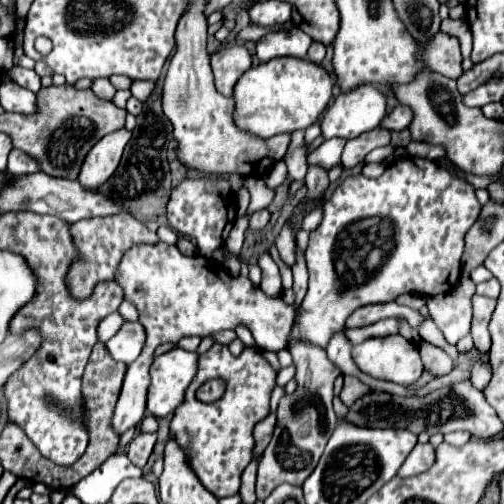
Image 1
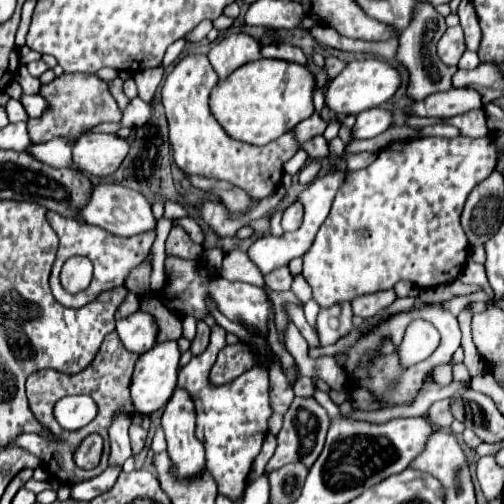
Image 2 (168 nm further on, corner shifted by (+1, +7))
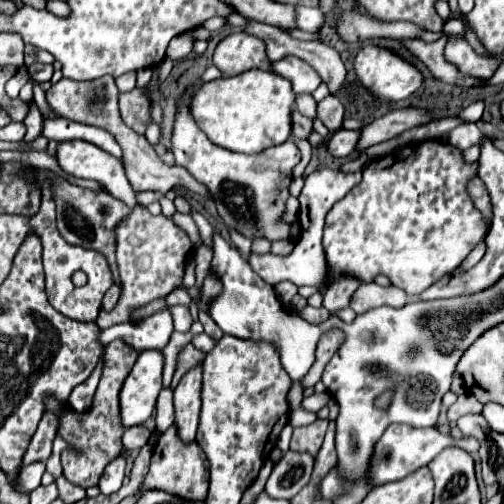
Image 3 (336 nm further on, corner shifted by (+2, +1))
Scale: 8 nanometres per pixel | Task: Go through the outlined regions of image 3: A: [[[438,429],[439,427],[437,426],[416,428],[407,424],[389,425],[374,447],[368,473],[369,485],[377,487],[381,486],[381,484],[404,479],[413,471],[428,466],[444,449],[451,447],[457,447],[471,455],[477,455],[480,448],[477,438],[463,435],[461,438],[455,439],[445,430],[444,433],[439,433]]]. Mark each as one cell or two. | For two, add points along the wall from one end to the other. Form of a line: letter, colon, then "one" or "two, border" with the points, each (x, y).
A: one

